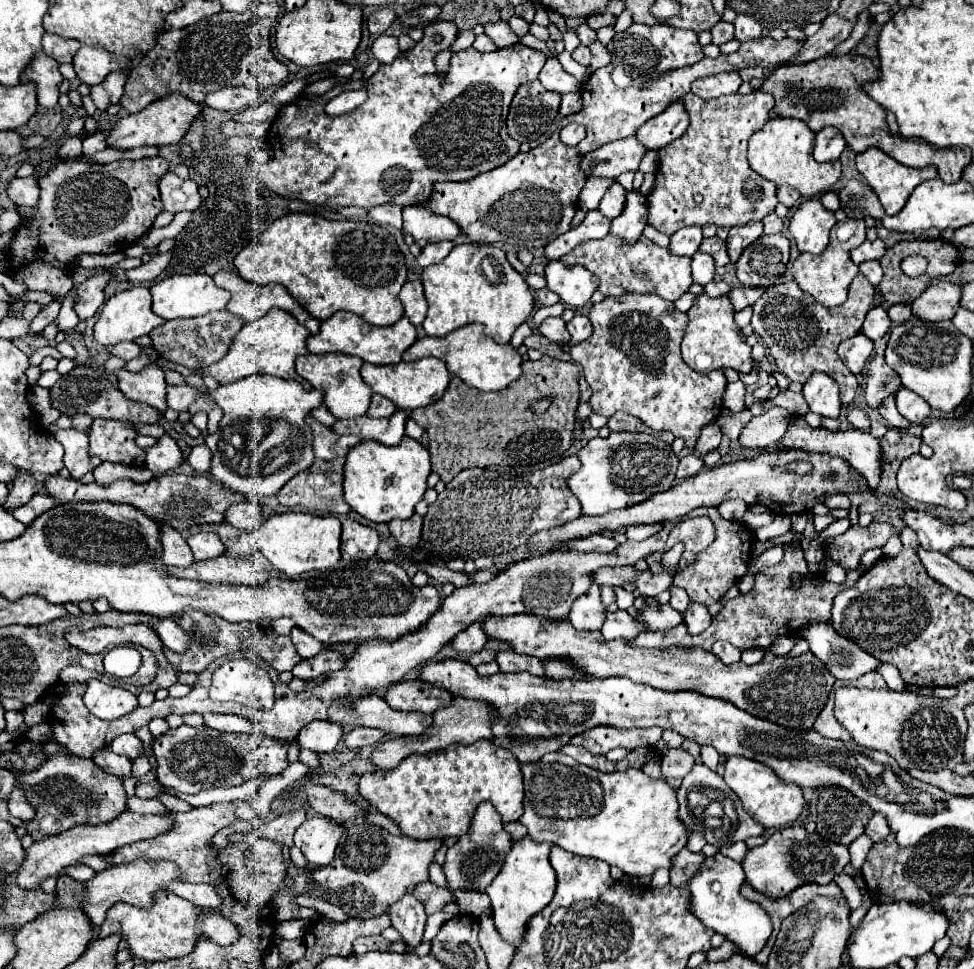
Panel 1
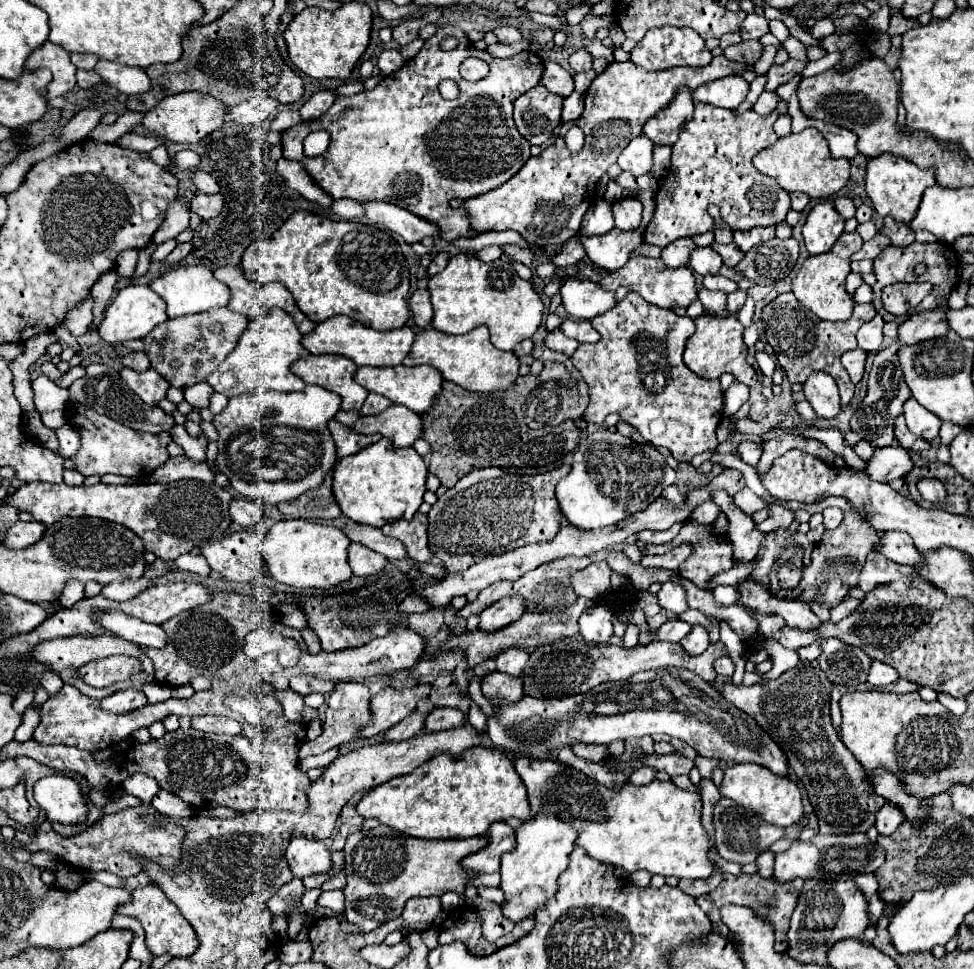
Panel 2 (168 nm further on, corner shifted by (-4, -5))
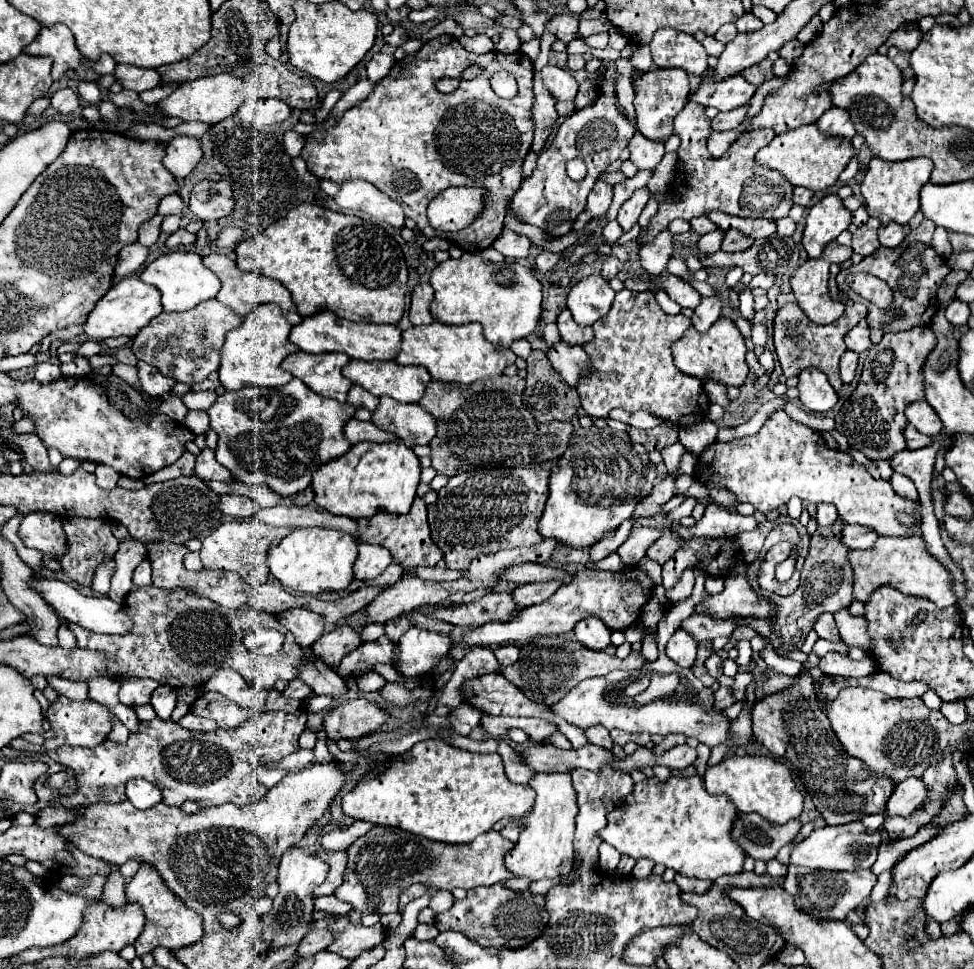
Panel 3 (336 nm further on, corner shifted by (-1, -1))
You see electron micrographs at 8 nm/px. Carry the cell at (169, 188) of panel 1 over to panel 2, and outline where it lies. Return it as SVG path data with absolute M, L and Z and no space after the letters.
M198 191L190 201L190 211L202 219L212 219L222 211L222 203L224 203L224 199L220 193L208 195L208 193Z

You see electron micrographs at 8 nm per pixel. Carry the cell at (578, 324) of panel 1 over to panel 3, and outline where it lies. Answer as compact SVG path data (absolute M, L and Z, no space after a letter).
M563 309L557 317L557 327L559 327L559 333L561 333L561 341L567 343L567 345L583 345L587 341L591 341L593 337L593 329L591 327L581 327L573 321L569 309Z

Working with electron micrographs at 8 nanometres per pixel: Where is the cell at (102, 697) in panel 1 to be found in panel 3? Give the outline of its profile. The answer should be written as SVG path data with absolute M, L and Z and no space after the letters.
M127 679L119 687L119 699L121 703L135 707L135 705L145 705L151 701L151 693L159 687L157 681L153 679Z

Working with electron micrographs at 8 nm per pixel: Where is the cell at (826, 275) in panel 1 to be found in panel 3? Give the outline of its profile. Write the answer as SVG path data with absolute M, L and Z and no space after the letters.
M837 241L829 243L827 245L827 255L819 257L819 259L807 259L791 277L791 289L793 289L793 295L797 299L797 305L803 309L803 313L817 325L827 325L827 323L833 323L843 311L845 311L845 305L843 303L837 303L837 301L831 301L829 297L829 287L827 287L827 281L829 281L829 267L833 263L845 263L849 261L853 255L853 249L851 247L845 247L845 245L839 245Z

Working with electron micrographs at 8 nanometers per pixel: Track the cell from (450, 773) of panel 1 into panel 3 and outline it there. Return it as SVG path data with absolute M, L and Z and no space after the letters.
M429 739L413 745L403 755L387 759L377 771L367 773L343 795L341 807L351 819L399 827L433 841L471 843L505 817L525 817L533 803L533 789L511 783L497 753L471 753L451 747L441 739Z

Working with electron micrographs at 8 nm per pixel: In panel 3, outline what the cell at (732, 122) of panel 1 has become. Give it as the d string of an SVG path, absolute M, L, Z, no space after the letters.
M689 101L681 113L677 113L675 117L675 133L681 137L681 147L677 151L679 155L679 163L677 163L677 181L673 185L673 193L679 195L679 199L675 203L661 203L657 215L651 219L649 229L641 235L643 243L653 237L653 233L659 233L661 229L667 229L669 223L677 217L681 219L691 219L691 217L699 217L705 215L707 211L723 211L729 215L737 215L737 217L763 217L763 219L781 219L789 215L789 209L793 207L793 185L775 169L769 169L765 165L759 165L755 161L755 153L765 147L771 139L773 139L773 131L771 129L757 129L753 133L741 133L739 139L729 147L729 151L723 157L711 157L707 151L707 137L709 137L709 119L703 113L703 105L697 105L693 101Z

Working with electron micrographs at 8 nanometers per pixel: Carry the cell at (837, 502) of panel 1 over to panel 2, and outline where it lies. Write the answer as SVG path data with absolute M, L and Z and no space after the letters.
M828 507L822 511L822 515L824 515L824 527L826 529L836 529L844 519L844 511L838 507Z

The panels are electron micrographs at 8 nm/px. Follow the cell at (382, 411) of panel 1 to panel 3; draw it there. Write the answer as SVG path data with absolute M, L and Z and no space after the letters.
M351 385L349 389L349 395L347 395L347 403L353 405L353 407L365 407L369 411L375 411L377 405L379 405L379 397L373 397L369 391L361 389L359 385Z

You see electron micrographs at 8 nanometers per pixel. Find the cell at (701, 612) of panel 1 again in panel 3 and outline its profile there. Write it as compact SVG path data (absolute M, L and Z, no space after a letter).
M677 629L665 645L665 655L679 667L691 667L697 655L697 641L683 629Z

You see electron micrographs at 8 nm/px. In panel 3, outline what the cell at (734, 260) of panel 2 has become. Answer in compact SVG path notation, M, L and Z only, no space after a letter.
M729 229L725 233L725 241L723 241L721 249L729 251L729 253L737 253L737 251L749 249L751 245L753 245L753 237L747 237L741 231L737 231L737 229Z

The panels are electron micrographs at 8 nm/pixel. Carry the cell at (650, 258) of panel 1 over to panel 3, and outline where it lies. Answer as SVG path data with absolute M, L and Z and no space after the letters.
M661 273L657 277L661 277L659 287L665 287L667 289L667 295L669 295L671 301L675 301L681 307L689 307L689 309L695 309L699 305L701 295L691 285L683 283L679 277L669 275L669 273Z

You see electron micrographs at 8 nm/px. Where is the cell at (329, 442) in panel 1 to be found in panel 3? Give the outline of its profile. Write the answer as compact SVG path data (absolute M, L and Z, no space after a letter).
M349 419L345 425L345 437L355 445L361 441L375 441L375 443L385 443L385 441L395 441L393 433L385 433L383 429L375 427L373 423L359 421L359 419Z

